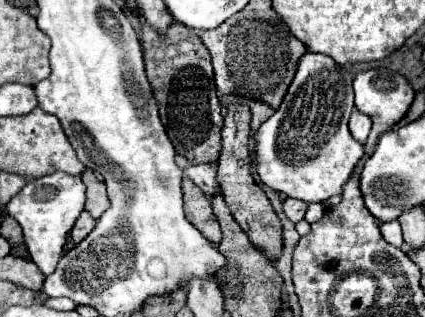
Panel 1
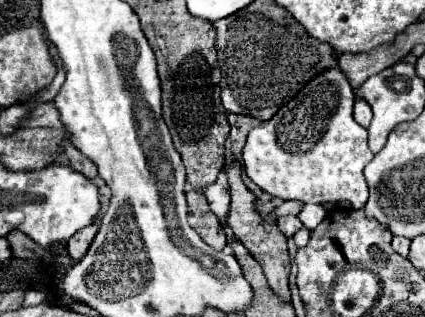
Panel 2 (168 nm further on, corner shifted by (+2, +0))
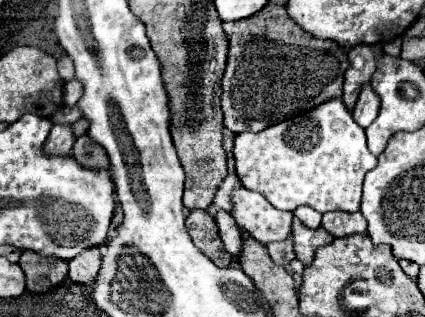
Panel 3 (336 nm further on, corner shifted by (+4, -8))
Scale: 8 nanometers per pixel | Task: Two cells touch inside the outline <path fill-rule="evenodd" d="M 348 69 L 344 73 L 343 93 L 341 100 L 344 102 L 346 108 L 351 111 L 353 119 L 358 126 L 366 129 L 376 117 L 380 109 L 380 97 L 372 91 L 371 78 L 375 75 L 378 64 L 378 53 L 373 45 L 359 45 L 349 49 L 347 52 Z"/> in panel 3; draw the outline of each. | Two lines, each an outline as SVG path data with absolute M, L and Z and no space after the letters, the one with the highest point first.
M359 45L347 52L348 69L344 73L341 100L349 111L355 108L360 92L367 87L377 70L378 53L373 45Z
M368 85L360 92L358 101L356 101L355 108L351 110L351 113L356 124L366 129L378 117L379 109L380 97Z

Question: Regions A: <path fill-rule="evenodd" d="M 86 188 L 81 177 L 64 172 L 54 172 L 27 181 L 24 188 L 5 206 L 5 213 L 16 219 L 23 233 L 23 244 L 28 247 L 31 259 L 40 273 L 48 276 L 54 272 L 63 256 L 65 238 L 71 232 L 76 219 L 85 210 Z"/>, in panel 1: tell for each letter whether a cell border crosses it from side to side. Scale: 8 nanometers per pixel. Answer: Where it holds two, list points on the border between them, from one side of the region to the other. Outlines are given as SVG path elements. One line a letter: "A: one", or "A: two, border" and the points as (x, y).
A: one

